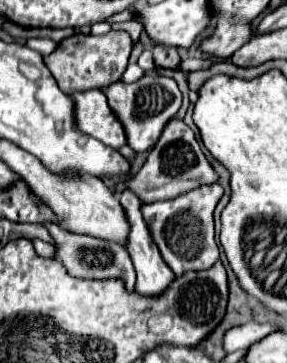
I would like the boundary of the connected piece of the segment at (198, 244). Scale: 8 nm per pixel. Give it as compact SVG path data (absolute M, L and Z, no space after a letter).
M213 183L177 195L175 199L143 205L143 217L153 233L153 239L165 263L171 267L175 275L181 275L189 269L209 269L209 265L213 265L219 259L219 247L215 243L215 233L213 233L213 211L221 197L223 197L223 187Z

